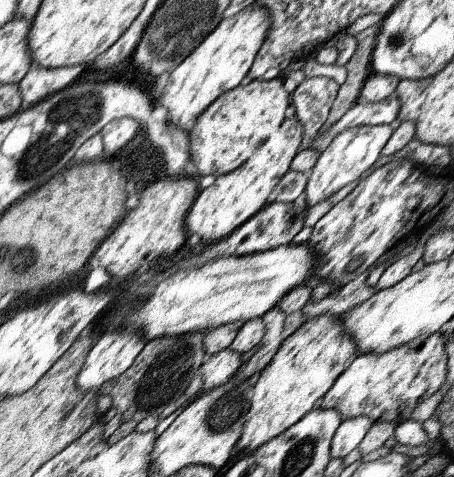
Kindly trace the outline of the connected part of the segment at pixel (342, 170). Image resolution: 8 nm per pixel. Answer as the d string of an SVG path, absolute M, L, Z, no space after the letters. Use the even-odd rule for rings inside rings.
M394 124L352 127L344 129L331 141L327 141L327 147L321 152L316 164L312 168L311 177L304 189L308 208L317 202L330 198L340 188L356 182L374 162L381 156L384 145L390 140L394 132Z

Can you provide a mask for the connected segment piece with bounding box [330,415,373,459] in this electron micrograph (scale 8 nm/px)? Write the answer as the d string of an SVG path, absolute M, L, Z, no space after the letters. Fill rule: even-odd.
M357 416L342 421L331 440L331 458L343 459L356 448L373 425L369 416Z

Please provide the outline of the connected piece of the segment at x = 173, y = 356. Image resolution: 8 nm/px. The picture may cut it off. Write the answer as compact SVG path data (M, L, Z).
M187 332L180 336L161 336L149 340L136 357L132 366L123 372L117 379L109 380L99 389L99 395L106 395L112 398L112 406L122 414L120 416L120 426L106 441L113 445L126 434L132 432L136 426L146 416L160 416L163 406L176 404L192 378L199 372L199 368L206 361L206 354L203 340L203 332Z

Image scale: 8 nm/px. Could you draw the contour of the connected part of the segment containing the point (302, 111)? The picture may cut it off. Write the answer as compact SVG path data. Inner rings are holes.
M312 77L302 81L296 87L296 90L291 96L291 104L295 108L296 118L301 120L304 132L302 132L302 144L300 144L300 151L305 150L312 143L317 136L323 122L328 118L332 103L337 97L340 85L329 77Z

